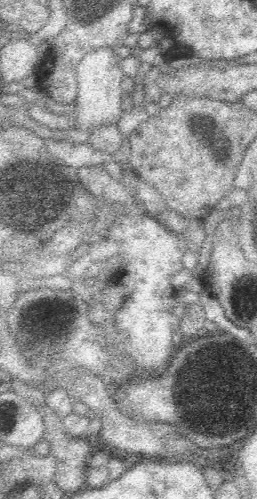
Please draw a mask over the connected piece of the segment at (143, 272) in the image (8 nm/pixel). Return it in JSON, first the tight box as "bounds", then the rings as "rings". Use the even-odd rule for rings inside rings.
{"bounds":[109,216,187,372],"rings":[[[123,216],[109,230],[109,238],[123,242],[125,270],[123,286],[127,286],[129,302],[117,312],[115,328],[125,336],[125,350],[133,356],[139,368],[153,372],[165,368],[173,354],[173,330],[179,324],[171,312],[161,306],[163,294],[171,288],[171,274],[181,270],[181,258],[187,250],[185,240],[179,234],[171,234],[167,226],[155,222],[149,216]]]}

